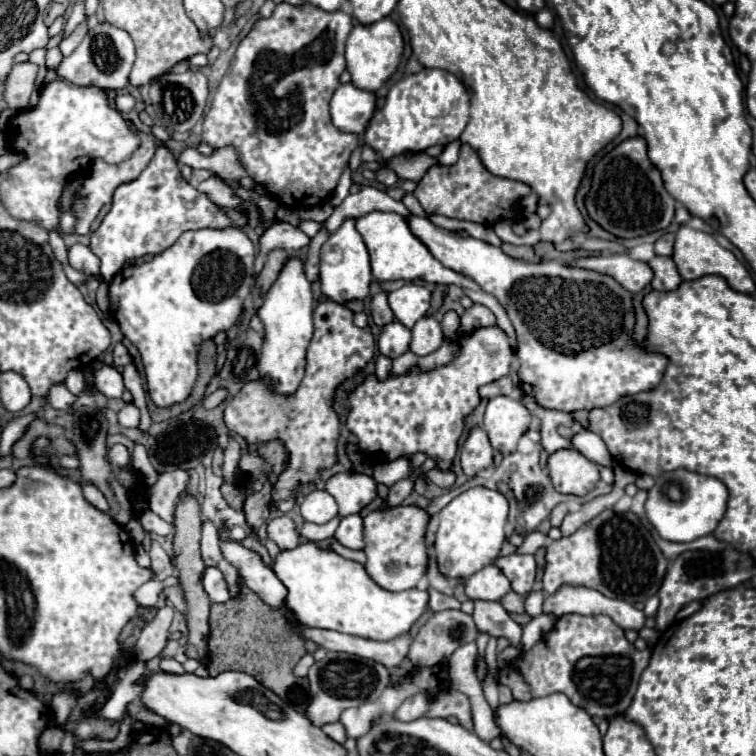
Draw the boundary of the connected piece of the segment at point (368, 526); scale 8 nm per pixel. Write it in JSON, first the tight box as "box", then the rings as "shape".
{"box":[365,507,429,591],"shape":[[[395,507],[395,509],[377,509],[369,513],[365,519],[365,569],[369,577],[387,591],[407,591],[413,589],[419,577],[427,567],[427,545],[425,531],[429,523],[429,515],[417,507]]]}

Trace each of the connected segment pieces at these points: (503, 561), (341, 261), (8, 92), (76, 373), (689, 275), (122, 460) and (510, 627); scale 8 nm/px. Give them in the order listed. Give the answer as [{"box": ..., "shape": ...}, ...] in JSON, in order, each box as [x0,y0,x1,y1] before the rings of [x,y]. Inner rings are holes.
[{"box":[495,553,537,595],"shape":[[[511,553],[505,557],[499,557],[495,565],[505,573],[505,577],[511,583],[511,589],[517,595],[527,595],[535,583],[535,573],[537,565],[533,555],[521,555],[521,553]]]},{"box":[321,219,371,303],"shape":[[[347,219],[335,233],[329,235],[325,245],[321,247],[321,293],[339,303],[351,303],[351,301],[363,301],[369,297],[369,285],[371,285],[371,267],[369,267],[369,253],[361,239],[361,235],[355,229],[355,219]]]},{"box":[5,63,37,109],"shape":[[[19,63],[13,67],[9,73],[9,79],[5,83],[5,105],[13,109],[27,107],[29,97],[35,89],[35,79],[37,79],[37,65],[33,63]]]},{"box":[65,369,85,395],"shape":[[[79,369],[69,371],[69,375],[67,375],[67,379],[65,379],[65,387],[67,387],[71,393],[79,395],[79,393],[85,389],[85,377],[83,377],[83,373],[81,373]]]},{"box":[673,225,755,295],"shape":[[[681,225],[677,235],[675,235],[675,245],[673,245],[673,261],[679,269],[679,275],[685,279],[685,281],[693,281],[693,279],[699,279],[701,275],[719,275],[723,277],[731,289],[739,291],[739,293],[749,293],[749,295],[755,295],[755,283],[751,279],[751,275],[747,273],[747,269],[743,267],[741,261],[737,261],[737,257],[727,251],[725,247],[721,247],[713,235],[709,233],[703,233],[703,231],[697,231],[689,225]]]},{"box":[107,445,129,467],"shape":[[[115,445],[115,447],[109,449],[107,459],[109,459],[109,463],[113,467],[125,467],[127,461],[129,461],[129,453],[127,453],[127,449],[123,445]]]},{"box":[473,601,521,645],"shape":[[[475,601],[473,611],[475,625],[481,633],[487,633],[491,637],[507,637],[511,645],[519,645],[521,639],[521,627],[511,619],[511,615],[503,609],[501,603],[495,601]]]}]

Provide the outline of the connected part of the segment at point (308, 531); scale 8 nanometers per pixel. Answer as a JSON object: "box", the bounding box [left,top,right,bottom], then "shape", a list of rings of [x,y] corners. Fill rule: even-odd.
{"box":[301,515,341,541],"shape":[[[337,515],[335,519],[331,519],[329,523],[323,523],[323,525],[315,525],[315,523],[305,523],[305,527],[301,529],[301,537],[309,539],[309,541],[323,541],[323,539],[329,539],[335,535],[337,527],[339,527],[339,521],[341,517]]]}

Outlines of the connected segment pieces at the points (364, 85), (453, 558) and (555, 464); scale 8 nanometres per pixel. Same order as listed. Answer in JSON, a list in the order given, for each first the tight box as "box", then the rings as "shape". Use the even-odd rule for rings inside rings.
[{"box":[347,17,403,91],"shape":[[[385,17],[373,25],[355,25],[347,37],[347,71],[351,73],[351,83],[365,91],[381,89],[397,71],[403,55],[403,37],[397,23]]]},{"box":[435,487,509,581],"shape":[[[473,487],[465,493],[461,493],[459,497],[455,497],[439,515],[437,515],[437,535],[435,535],[435,559],[437,559],[437,567],[439,571],[455,581],[467,581],[471,575],[475,575],[479,569],[483,569],[485,565],[491,565],[497,557],[499,551],[507,539],[505,535],[505,523],[507,523],[507,513],[509,513],[509,505],[507,499],[499,493],[499,491],[491,491],[485,487]]]},{"box":[549,449,599,495],"shape":[[[559,449],[549,455],[549,477],[563,495],[587,495],[599,481],[599,465],[577,449]]]}]

